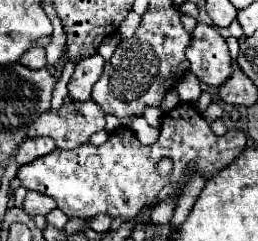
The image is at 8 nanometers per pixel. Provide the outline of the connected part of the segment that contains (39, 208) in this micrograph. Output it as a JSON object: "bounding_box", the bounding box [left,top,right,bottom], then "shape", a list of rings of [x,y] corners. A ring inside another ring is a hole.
{"bounding_box":[23,191,57,217],"shape":[[[27,191],[25,205],[23,205],[23,211],[27,215],[31,215],[31,217],[35,217],[35,215],[47,215],[55,207],[57,207],[57,203],[53,201],[53,197],[43,195],[43,193],[37,193],[37,191]]]}

